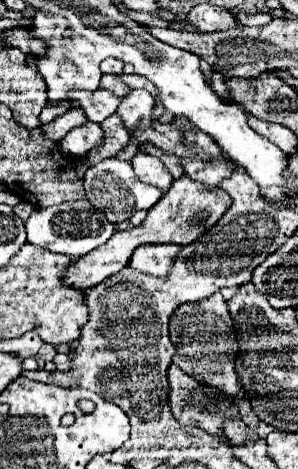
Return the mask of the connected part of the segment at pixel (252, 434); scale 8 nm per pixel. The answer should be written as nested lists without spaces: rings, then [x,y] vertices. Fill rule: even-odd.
[[[227,418],[223,422],[223,430],[225,430],[225,436],[229,436],[231,444],[235,446],[247,446],[259,440],[257,432],[251,430],[241,418]]]

